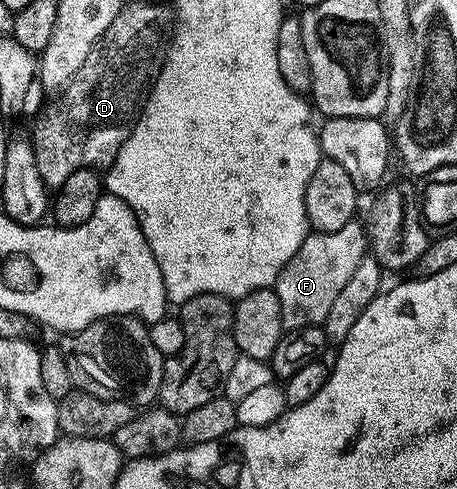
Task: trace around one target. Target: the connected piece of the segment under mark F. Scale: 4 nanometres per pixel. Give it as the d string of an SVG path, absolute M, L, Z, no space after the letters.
M354 222L334 232L314 231L303 242L303 246L299 246L295 258L287 262L275 285L281 307L281 323L286 329L300 330L324 325L339 290L343 290L355 266L359 266L359 262L367 255L367 232L359 224Z

